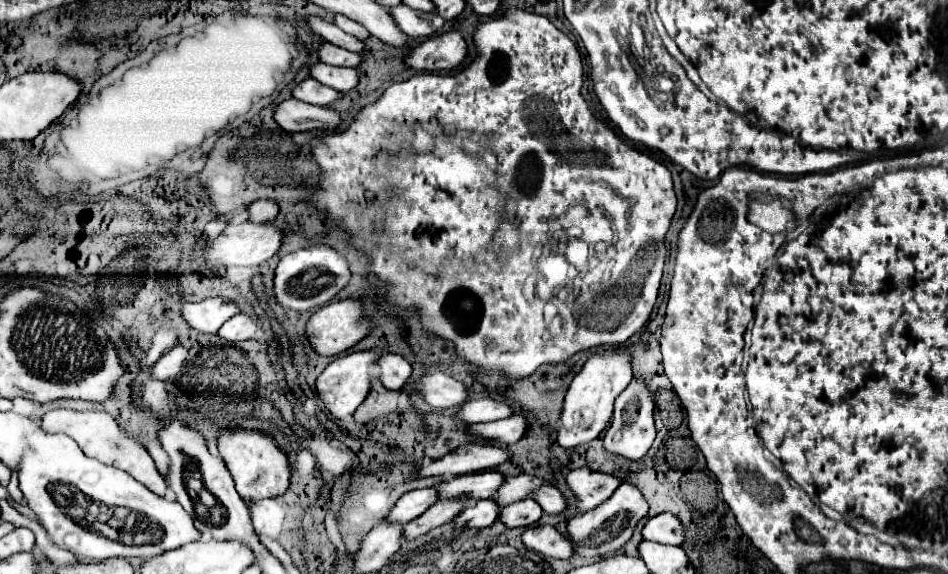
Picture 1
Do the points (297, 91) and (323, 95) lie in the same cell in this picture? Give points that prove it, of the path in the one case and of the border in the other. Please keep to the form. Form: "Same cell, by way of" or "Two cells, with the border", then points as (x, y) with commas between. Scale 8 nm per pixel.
Same cell, by way of (322, 96)

